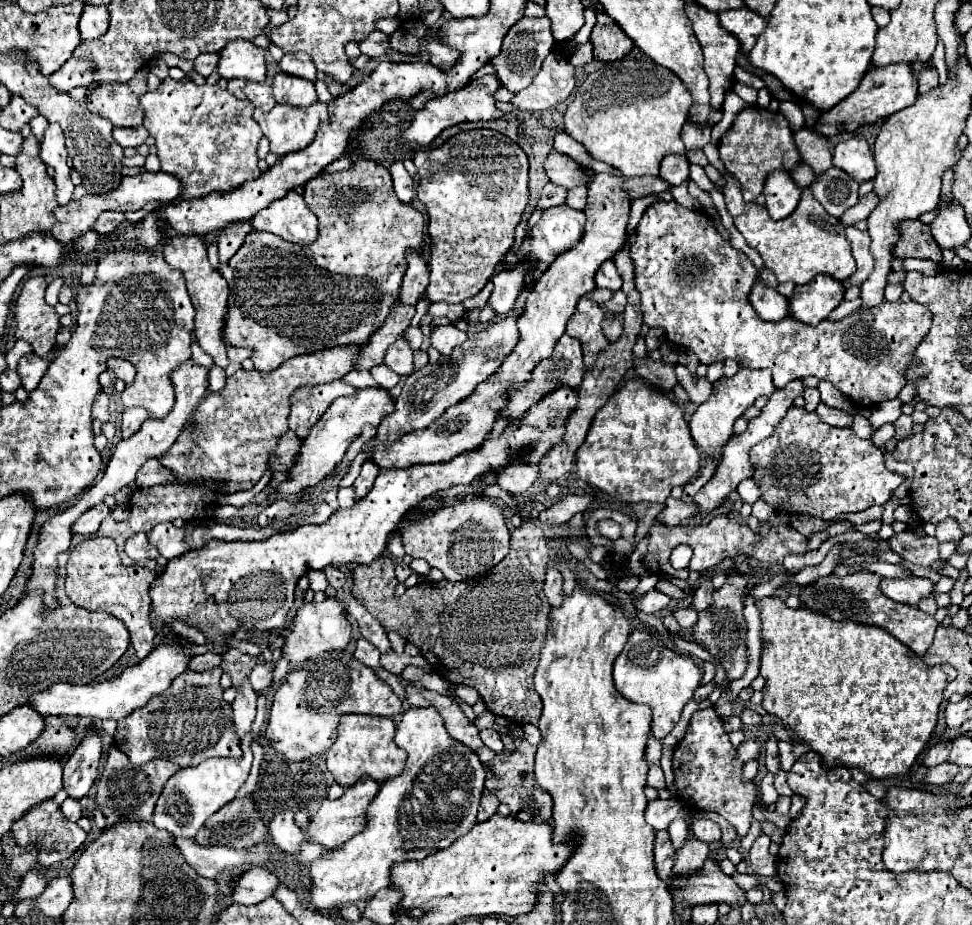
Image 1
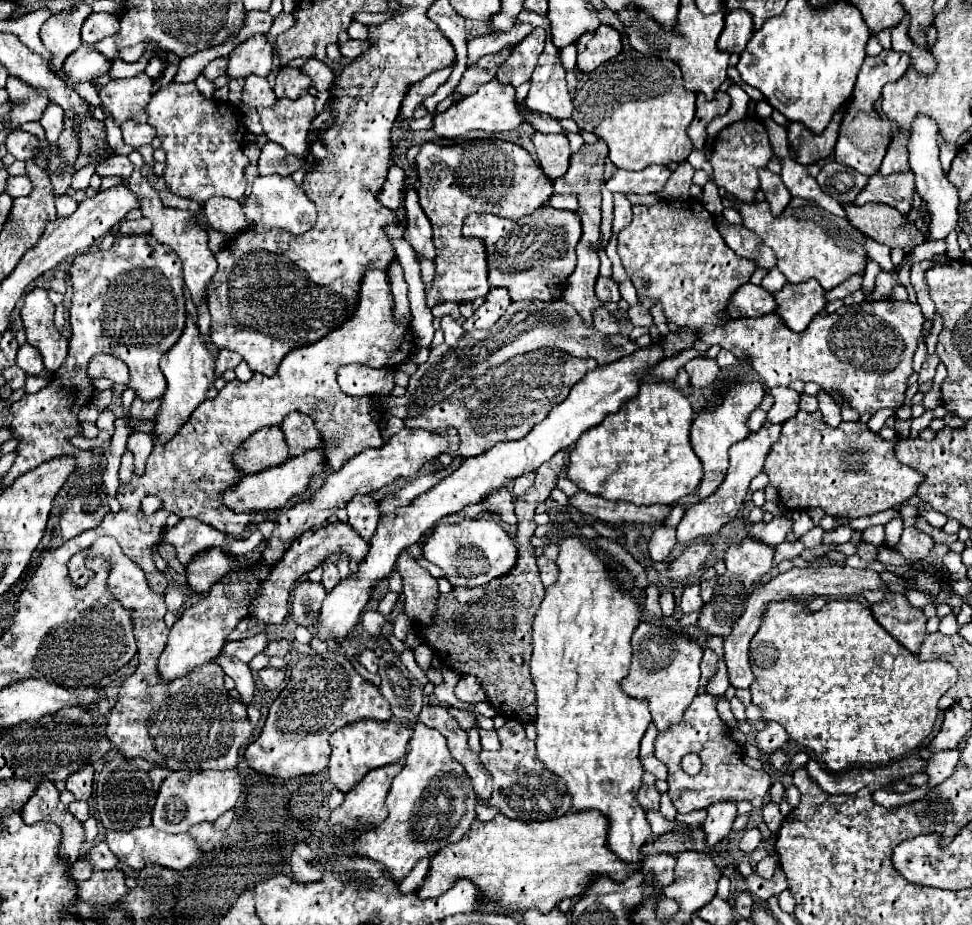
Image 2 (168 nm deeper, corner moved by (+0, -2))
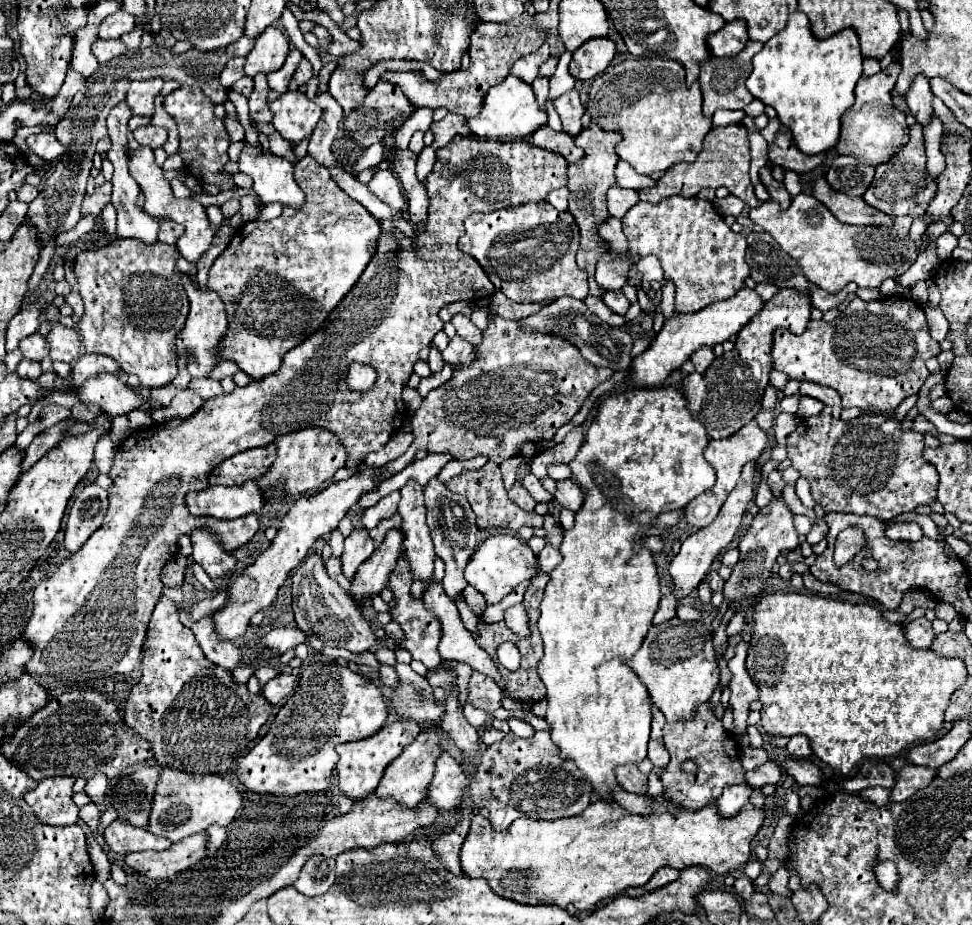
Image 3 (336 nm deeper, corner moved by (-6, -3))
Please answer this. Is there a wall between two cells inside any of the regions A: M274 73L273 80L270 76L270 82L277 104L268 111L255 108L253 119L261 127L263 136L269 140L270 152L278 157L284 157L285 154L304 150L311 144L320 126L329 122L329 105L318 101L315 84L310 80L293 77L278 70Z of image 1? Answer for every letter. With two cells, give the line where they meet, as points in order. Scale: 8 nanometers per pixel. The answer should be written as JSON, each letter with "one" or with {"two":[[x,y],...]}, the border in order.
{"A":{"two":[[317,101],[307,107],[277,104]]}}

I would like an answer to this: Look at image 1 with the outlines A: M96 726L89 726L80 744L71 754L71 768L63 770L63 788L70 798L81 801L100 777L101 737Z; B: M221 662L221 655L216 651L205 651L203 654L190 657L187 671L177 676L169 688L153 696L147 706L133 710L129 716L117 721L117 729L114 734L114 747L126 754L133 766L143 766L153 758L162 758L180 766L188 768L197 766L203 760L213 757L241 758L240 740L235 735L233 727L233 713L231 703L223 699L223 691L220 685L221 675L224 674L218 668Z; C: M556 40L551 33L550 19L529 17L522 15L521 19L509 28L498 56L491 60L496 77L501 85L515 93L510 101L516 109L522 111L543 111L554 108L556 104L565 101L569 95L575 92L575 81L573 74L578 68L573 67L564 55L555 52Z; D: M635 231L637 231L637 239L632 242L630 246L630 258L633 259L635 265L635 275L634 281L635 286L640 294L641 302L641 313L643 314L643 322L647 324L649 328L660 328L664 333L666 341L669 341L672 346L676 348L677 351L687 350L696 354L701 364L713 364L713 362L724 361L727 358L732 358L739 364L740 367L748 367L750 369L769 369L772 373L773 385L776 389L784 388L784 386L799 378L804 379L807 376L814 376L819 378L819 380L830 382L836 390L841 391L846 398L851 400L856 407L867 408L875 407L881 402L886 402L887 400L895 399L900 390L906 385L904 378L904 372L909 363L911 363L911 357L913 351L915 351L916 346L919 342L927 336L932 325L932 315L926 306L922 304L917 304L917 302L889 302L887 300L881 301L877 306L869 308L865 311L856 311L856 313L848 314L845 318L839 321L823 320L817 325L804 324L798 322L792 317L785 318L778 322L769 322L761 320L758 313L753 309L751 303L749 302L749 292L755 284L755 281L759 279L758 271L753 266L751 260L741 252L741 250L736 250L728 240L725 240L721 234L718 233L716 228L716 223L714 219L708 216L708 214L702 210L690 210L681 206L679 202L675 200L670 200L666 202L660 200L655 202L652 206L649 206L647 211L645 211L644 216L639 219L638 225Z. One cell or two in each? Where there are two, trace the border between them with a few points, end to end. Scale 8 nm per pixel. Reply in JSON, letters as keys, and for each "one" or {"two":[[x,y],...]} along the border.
{"A":"one","B":{"two":[[217,667],[215,666],[205,671],[187,671]]},"C":{"two":[[554,52],[551,52],[542,61],[540,68],[530,82],[515,93]]},"D":"one"}

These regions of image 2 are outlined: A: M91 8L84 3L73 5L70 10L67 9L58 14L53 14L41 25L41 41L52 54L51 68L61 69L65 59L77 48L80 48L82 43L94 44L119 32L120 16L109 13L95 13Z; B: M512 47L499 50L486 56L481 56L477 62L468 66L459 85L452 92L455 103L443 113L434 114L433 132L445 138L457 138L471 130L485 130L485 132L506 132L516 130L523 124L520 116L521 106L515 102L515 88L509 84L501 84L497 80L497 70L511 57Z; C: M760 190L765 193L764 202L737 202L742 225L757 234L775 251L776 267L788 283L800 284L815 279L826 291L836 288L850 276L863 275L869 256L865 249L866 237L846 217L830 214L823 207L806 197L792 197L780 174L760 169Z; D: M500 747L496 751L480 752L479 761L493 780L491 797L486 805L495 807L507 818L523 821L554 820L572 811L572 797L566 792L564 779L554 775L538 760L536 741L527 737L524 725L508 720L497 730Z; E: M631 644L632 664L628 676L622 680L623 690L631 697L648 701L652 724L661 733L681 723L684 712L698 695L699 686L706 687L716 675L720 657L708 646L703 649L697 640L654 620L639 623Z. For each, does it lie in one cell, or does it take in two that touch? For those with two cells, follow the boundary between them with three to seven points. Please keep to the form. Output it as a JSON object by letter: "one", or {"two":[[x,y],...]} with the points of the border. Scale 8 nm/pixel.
{"A":{"two":[[93,12],[82,23],[82,42]]},"B":{"two":[[495,77],[483,83],[475,91],[455,103]]},"C":{"two":[[791,196],[779,215],[774,215],[770,211],[766,200]]},"D":"one","E":{"two":[[704,649],[698,665],[700,671],[698,681],[700,684]]}}

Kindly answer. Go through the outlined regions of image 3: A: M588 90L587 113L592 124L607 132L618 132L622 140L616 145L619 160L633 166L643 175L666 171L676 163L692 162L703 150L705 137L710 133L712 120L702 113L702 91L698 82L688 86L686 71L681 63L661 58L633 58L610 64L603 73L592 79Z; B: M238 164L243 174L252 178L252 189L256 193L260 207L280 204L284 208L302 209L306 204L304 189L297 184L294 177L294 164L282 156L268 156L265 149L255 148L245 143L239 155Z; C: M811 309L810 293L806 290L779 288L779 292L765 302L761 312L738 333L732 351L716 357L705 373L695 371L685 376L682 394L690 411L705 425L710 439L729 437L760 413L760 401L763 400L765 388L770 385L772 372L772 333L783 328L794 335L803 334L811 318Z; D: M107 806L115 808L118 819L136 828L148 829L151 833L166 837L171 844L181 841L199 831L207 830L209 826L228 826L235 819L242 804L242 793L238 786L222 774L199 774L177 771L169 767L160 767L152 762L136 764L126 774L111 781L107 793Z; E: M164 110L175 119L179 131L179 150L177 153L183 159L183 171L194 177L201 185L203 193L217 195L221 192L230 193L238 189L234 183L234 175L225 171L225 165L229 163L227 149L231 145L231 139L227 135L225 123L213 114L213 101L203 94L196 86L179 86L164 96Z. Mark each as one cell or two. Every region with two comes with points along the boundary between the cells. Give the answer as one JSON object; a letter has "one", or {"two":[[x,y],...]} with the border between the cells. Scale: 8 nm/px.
{"A":"one","B":"one","C":"one","D":{"two":[[162,768],[151,799],[147,828]]},"E":"one"}

